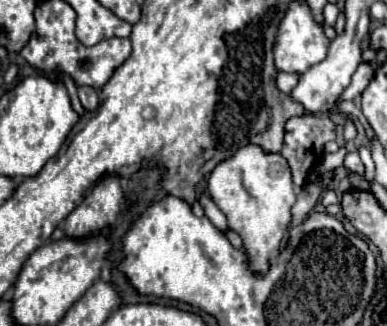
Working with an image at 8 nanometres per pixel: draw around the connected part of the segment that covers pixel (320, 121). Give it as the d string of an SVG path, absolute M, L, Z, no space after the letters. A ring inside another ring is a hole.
M305 113L287 121L281 155L287 159L297 187L305 183L309 169L319 163L323 145L333 139L335 125L329 117Z

